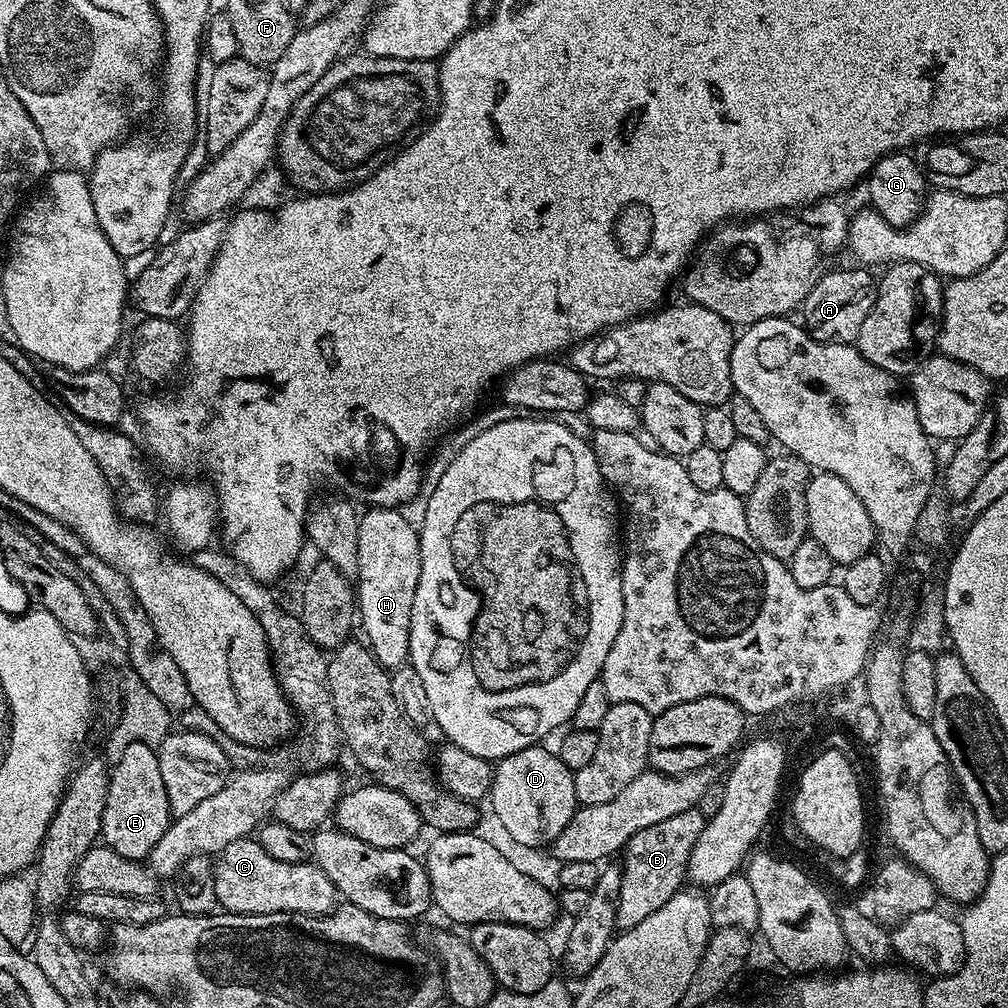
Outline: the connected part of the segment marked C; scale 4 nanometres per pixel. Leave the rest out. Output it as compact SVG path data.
M259 839L230 842L215 857L212 873L216 903L223 911L249 918L275 912L297 912L303 916L327 916L338 904L334 882L326 878L315 862L291 864L278 862L262 850Z

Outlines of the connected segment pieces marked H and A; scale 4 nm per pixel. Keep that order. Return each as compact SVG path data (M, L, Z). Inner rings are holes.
M375 506L367 509L368 513L361 515L358 520L358 574L354 577L354 591L356 593L356 603L358 605L358 624L364 627L363 639L369 648L372 649L372 655L375 656L378 663L385 670L393 670L392 668L405 667L406 661L409 659L408 647L410 646L410 618L414 610L414 594L418 594L418 578L422 574L422 554L420 553L420 533L417 525L411 524L400 508L378 508Z
M855 267L836 268L828 273L825 271L817 279L810 294L806 294L802 305L802 313L804 312L802 327L820 344L855 345L858 330L862 330L862 322L866 322L866 314L874 310L877 277L875 275L872 277L867 267Z

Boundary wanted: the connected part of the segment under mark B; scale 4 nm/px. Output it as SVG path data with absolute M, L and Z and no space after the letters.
M694 807L686 810L686 814L674 814L674 818L658 822L658 826L646 826L646 830L638 830L638 834L628 840L622 849L624 864L622 890L616 911L617 929L638 926L642 918L650 918L654 910L666 906L666 902L670 902L670 898L685 887L690 854L705 823L706 817L701 814L699 807Z

